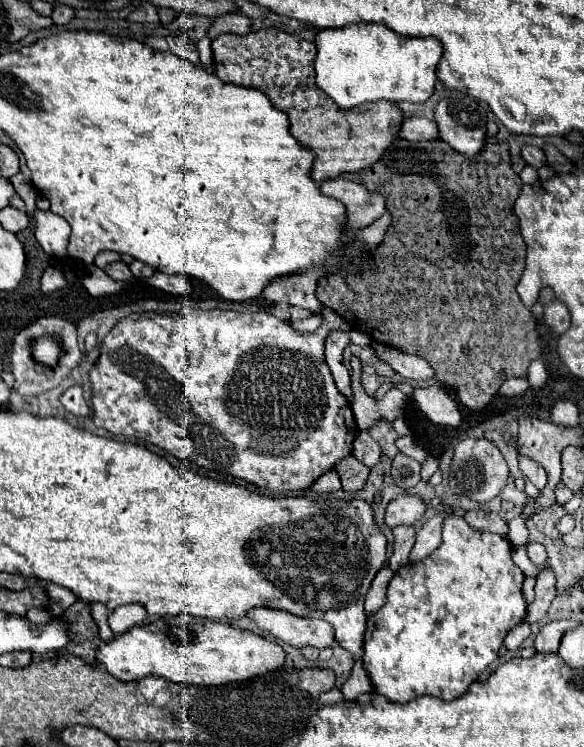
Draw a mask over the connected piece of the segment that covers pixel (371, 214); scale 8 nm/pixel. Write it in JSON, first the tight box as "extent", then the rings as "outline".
{"extent":[321,179,385,235],"outline":[[[329,179],[321,183],[321,193],[341,201],[347,209],[345,213],[345,233],[351,235],[385,213],[383,195],[371,195],[363,185],[345,179]]]}

